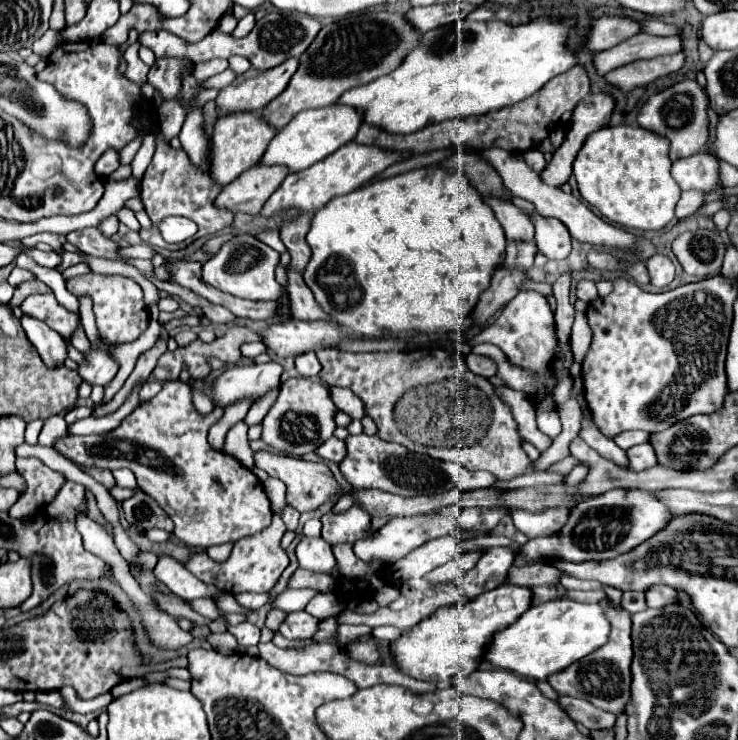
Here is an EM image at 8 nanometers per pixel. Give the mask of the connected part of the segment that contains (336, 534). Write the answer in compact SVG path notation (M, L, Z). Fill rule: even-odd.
M353 505L351 509L347 509L345 513L339 513L339 515L323 515L321 517L323 521L323 539L331 545L339 545L339 543L353 543L361 537L367 537L369 531L369 515Z

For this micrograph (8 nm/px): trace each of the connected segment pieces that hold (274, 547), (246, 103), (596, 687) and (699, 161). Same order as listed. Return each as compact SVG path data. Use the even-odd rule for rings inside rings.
M273 515L273 525L255 537L245 537L245 539L237 541L233 545L231 557L225 563L213 561L207 553L199 553L185 567L193 575L197 575L201 581L205 581L209 585L217 585L217 587L221 587L221 591L227 591L227 593L243 593L243 591L263 593L263 591L269 591L269 589L273 589L273 585L277 583L281 573L289 565L289 557L279 545L283 533L285 533L285 525L283 525L281 517ZM201 559L211 559L211 561L201 561Z
M289 59L283 65L277 65L267 71L249 69L239 75L231 85L223 87L215 99L219 115L243 113L243 111L261 111L271 99L275 99L289 83L291 75L297 69L297 59Z
M611 599L599 601L605 609L605 617L611 623L611 633L605 643L605 647L593 651L589 657L583 657L581 661L573 663L569 669L555 673L549 677L549 685L559 695L571 695L581 697L589 703L593 703L599 709L605 709L609 713L623 713L625 705L631 701L631 659L633 659L633 641L631 641L631 613L623 609L621 605L613 605Z
M697 153L693 157L673 161L671 175L683 191L699 189L709 193L719 187L719 165L709 157L709 153Z

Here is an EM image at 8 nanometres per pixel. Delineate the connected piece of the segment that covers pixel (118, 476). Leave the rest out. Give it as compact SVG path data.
M117 469L117 471L113 471L113 477L115 477L115 483L119 487L129 487L129 489L135 489L137 487L135 475L129 469Z

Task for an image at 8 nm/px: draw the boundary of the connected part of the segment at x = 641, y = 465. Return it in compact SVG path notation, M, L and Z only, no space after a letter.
M649 443L627 449L627 459L629 459L629 469L633 469L633 471L641 471L641 469L649 469L649 467L657 465L655 451Z

